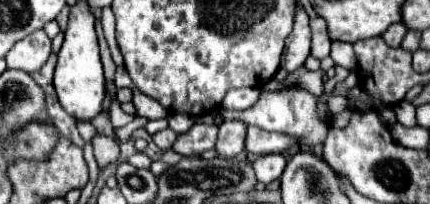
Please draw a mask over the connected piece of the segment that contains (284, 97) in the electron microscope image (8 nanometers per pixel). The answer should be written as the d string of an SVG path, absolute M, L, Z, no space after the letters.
M300 85L284 87L278 91L262 89L260 101L256 105L252 105L250 109L246 109L246 111L224 111L222 113L222 121L230 121L230 119L242 119L244 123L256 125L256 127L266 129L266 131L288 133L288 135L300 137L302 145L310 145L316 149L324 143L324 137L328 133L328 125L324 125L316 115L316 97Z

